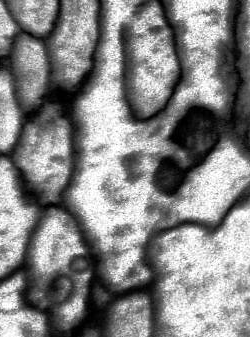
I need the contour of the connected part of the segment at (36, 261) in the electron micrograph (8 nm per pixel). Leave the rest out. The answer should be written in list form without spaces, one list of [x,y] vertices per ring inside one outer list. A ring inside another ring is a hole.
[[[45,206],[43,216],[31,236],[31,242],[27,246],[27,256],[25,256],[25,274],[29,278],[29,290],[27,290],[27,300],[41,308],[49,310],[49,298],[47,298],[47,284],[59,276],[67,276],[71,280],[89,280],[89,288],[93,282],[93,258],[89,254],[89,248],[81,236],[81,230],[77,226],[77,220],[59,206]],[[83,260],[87,266],[79,266],[77,262]]]

